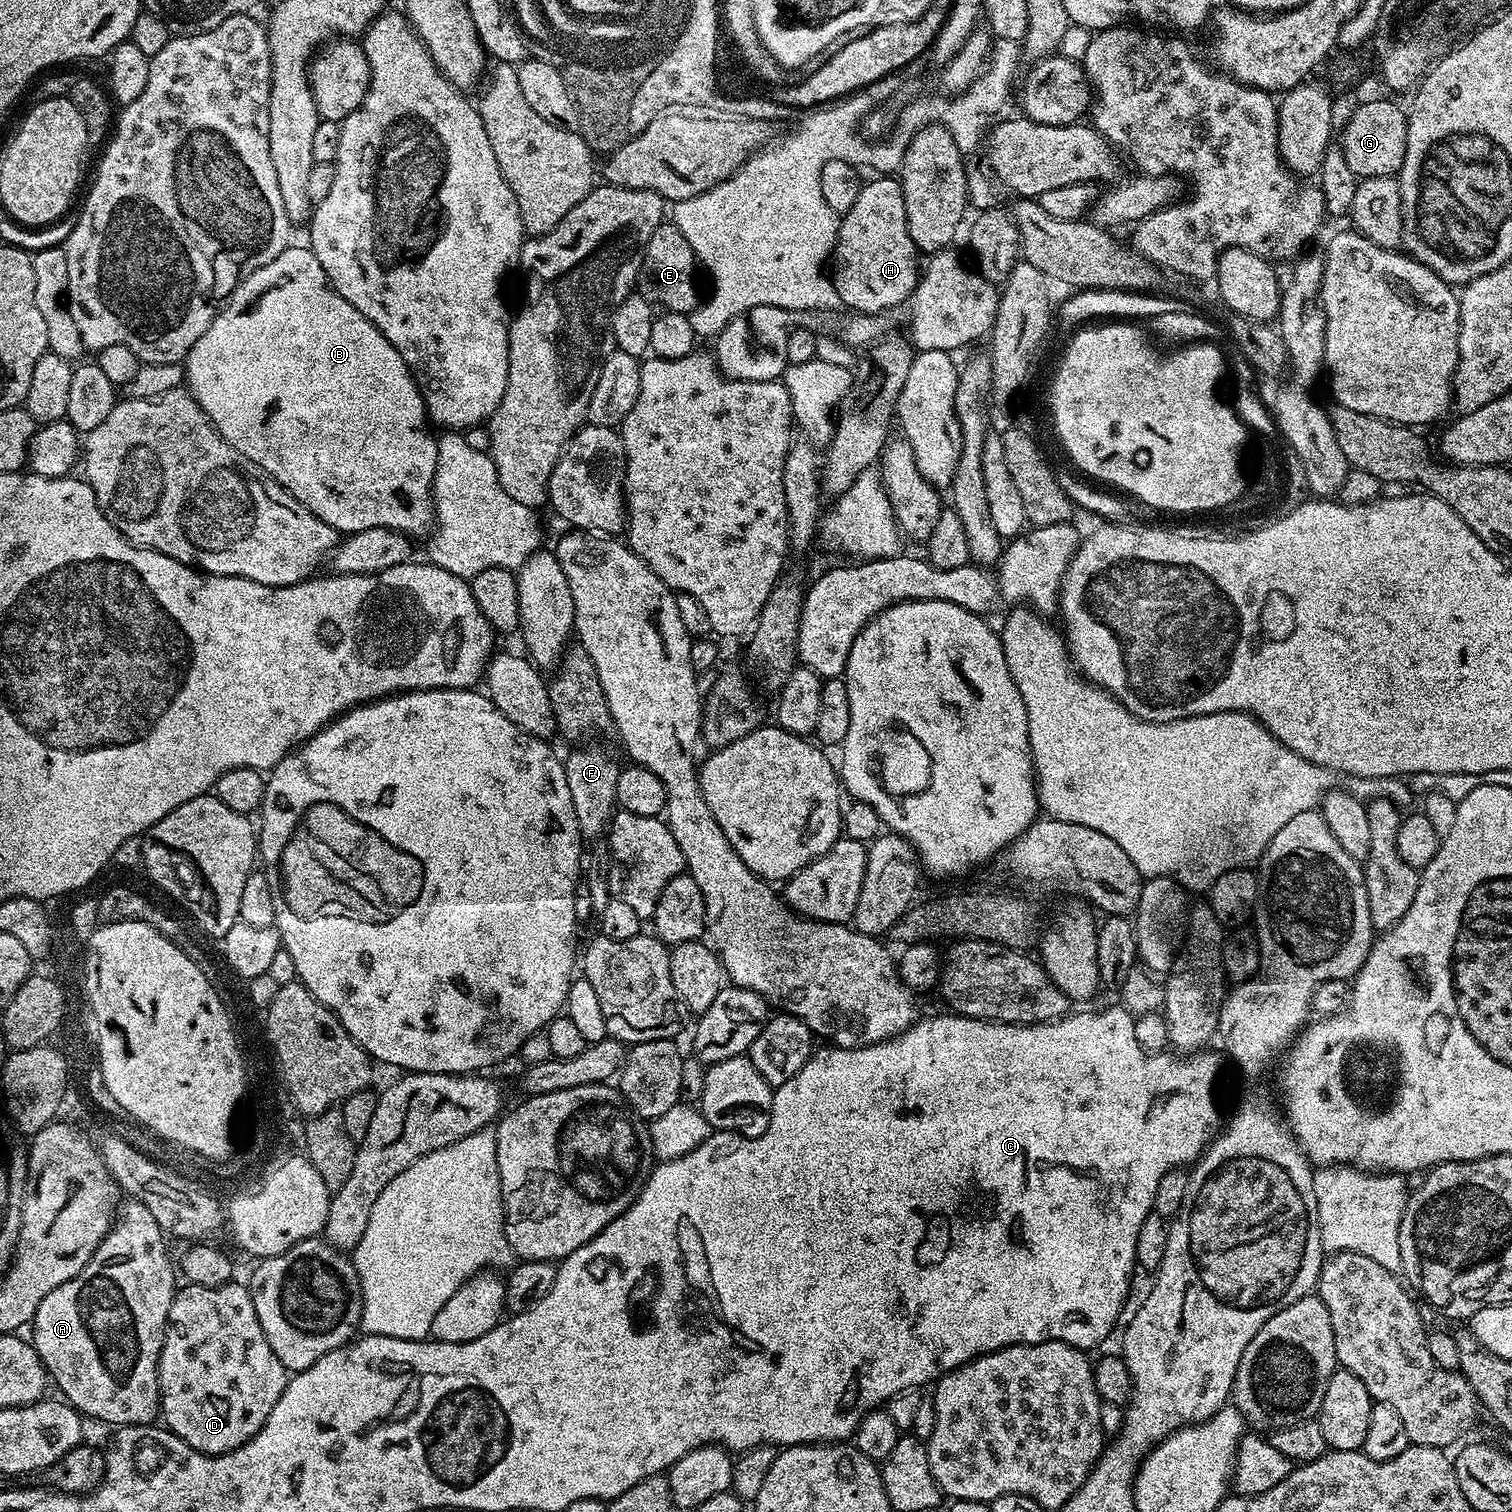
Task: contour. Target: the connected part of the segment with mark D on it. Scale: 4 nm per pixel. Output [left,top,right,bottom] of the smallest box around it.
[158,1282,290,1456]

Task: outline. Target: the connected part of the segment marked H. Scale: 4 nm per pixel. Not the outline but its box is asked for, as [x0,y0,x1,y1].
[834,176,918,314]

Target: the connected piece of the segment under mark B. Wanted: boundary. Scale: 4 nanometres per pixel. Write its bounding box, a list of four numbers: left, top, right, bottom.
[182,247,438,538]

